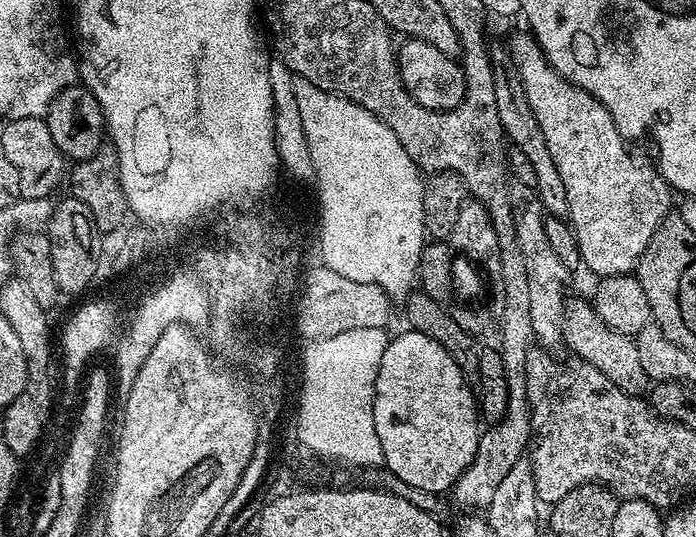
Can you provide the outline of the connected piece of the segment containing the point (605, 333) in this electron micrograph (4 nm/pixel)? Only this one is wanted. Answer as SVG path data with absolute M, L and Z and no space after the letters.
M584 298L569 299L564 306L564 339L563 343L568 344L568 348L580 360L585 360L587 367L593 372L602 374L612 385L623 392L631 392L633 394L643 393L644 384L646 385L646 377L642 370L642 362L638 358L638 350L635 343L625 342L617 332L611 330L602 322L597 314L596 309L592 307L591 303Z

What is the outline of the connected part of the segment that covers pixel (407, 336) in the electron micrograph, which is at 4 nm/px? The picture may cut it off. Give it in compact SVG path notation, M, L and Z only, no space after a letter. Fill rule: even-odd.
M405 330L401 336L393 335L389 339L388 345L385 346L384 354L382 356L380 370L376 378L376 395L373 398L373 416L374 424L377 426L377 434L380 439L381 450L384 452L384 464L387 471L402 480L422 490L430 490L431 492L438 492L441 494L447 493L455 484L456 479L462 475L466 470L466 466L470 466L470 462L474 458L474 454L478 450L478 442L480 441L480 434L482 431L481 421L478 419L478 409L476 406L476 398L473 389L464 381L464 372L460 368L455 356L448 352L436 340L431 340L426 334L421 332L413 332Z

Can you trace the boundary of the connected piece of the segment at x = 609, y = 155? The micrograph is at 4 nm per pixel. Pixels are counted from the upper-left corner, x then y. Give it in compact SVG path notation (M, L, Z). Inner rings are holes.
M524 32L518 33L508 46L506 45L506 52L520 77L530 110L533 111L534 118L545 135L546 146L553 155L558 174L565 183L568 199L566 216L568 220L572 219L570 228L574 233L574 244L579 251L579 259L583 267L592 271L597 278L629 275L669 211L667 208L670 189L655 167L643 168L632 161L632 156L628 153L629 145L620 135L618 126L614 126L614 118L610 118L610 114L585 88L572 84L556 73L548 65L548 59L536 43L535 36Z

